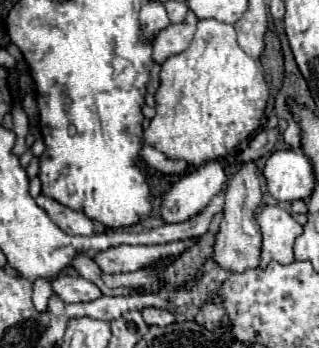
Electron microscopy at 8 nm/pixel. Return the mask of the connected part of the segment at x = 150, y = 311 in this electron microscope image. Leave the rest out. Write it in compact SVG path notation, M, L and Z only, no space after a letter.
M144 308L142 318L148 326L168 326L178 320L178 310L162 310L162 308Z

